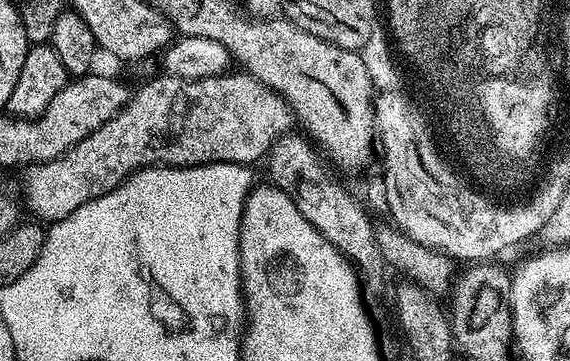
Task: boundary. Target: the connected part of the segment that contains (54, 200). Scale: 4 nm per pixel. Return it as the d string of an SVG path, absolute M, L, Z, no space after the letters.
M230 70L222 76L198 80L158 74L130 95L129 103L115 118L99 126L99 130L80 140L74 148L54 160L28 165L20 173L21 192L25 195L26 206L38 216L34 216L38 221L62 220L89 200L115 190L141 168L189 168L192 164L210 165L215 162L253 166L256 160L264 161L268 157L271 145L286 135L292 124L295 124L295 117L284 96L244 70Z

